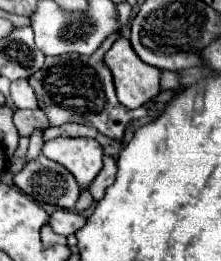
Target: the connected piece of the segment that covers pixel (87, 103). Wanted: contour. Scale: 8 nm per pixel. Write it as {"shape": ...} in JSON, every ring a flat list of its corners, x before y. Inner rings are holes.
{"shape":[[113,32,113,36,109,36,109,40,105,40,105,44,101,44,93,56,81,56,75,52,61,56,47,56,43,68,27,78,37,94,39,108,49,118,51,126,61,126,65,122,87,124,97,128,101,134,109,138,121,140,127,122,147,114,147,108,125,110,115,96,113,76,107,64,103,62,103,54,111,48,115,38,119,38,119,32]]}

